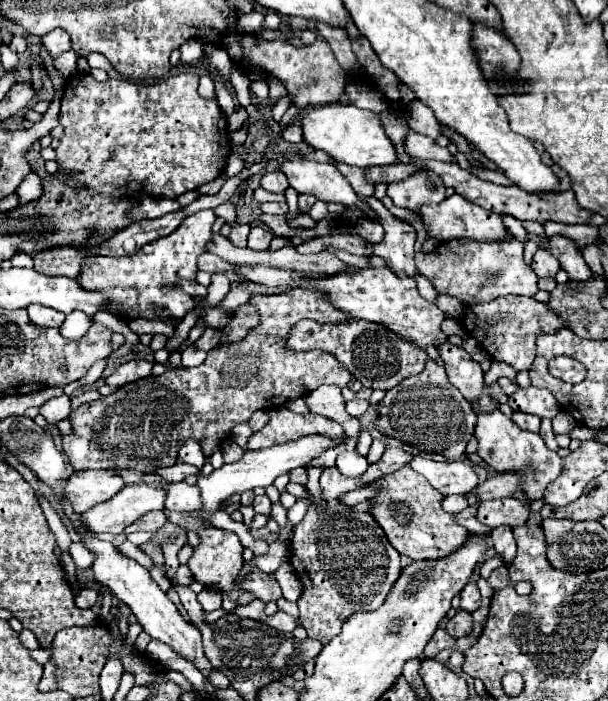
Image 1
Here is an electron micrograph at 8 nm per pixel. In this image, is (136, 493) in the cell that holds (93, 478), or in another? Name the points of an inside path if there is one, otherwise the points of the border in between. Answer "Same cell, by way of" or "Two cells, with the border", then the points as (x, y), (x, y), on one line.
Two cells, with the border (81, 514), (100, 503), (104, 503), (104, 501), (109, 501), (126, 485)

